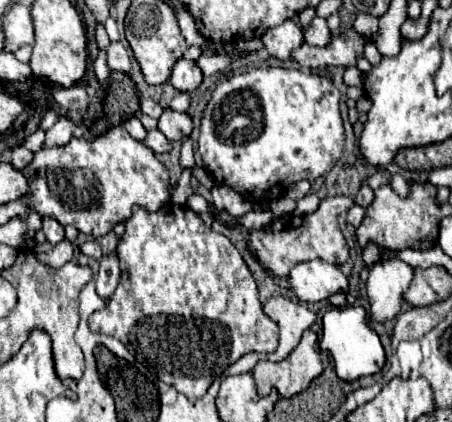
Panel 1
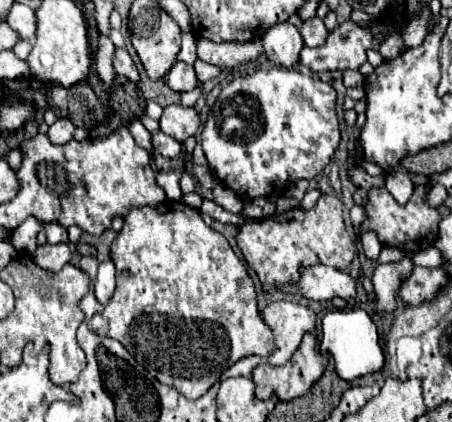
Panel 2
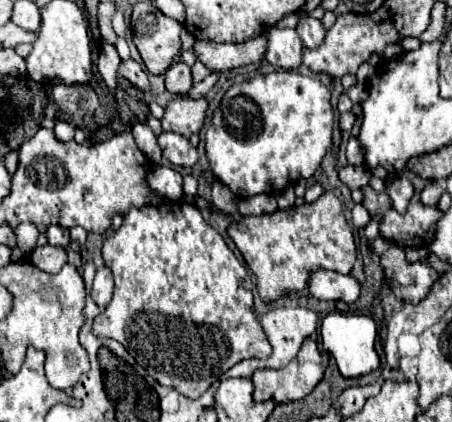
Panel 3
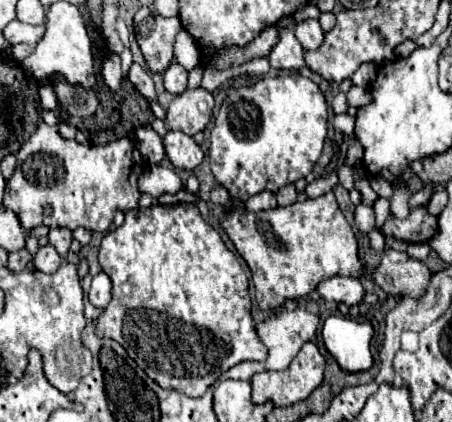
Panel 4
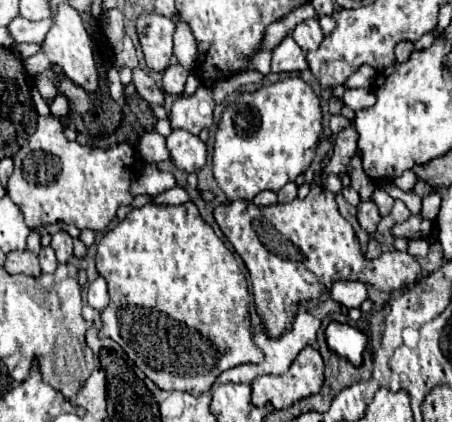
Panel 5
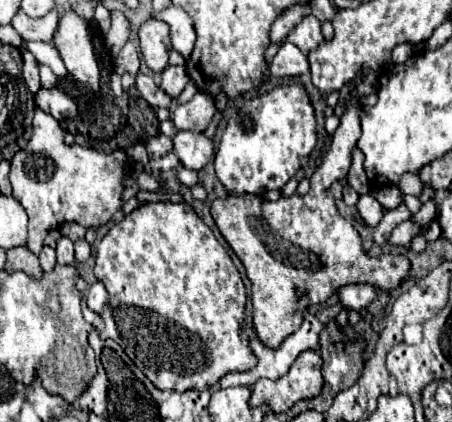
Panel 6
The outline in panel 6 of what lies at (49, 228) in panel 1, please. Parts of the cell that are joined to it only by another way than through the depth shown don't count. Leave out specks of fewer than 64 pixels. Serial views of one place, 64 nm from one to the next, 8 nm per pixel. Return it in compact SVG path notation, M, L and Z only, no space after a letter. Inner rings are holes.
M62 236L62 238L58 240L56 256L58 256L58 264L62 264L62 266L76 262L76 258L74 258L74 246L72 246L72 240L70 240L70 238Z

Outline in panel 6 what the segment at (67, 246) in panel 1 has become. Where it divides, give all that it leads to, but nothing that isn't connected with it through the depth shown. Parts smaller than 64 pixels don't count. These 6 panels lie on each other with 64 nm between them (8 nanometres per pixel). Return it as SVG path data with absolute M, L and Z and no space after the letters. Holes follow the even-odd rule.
M44 246L38 256L40 256L40 266L44 272L50 272L56 266L56 252L50 246Z

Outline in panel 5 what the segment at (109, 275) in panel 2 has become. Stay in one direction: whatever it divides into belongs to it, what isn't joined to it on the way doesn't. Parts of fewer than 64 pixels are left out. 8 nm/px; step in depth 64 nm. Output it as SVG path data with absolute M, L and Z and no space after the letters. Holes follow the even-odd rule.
M98 276L90 286L88 286L88 304L98 311L104 310L108 305L108 290L106 290L106 282L102 276Z

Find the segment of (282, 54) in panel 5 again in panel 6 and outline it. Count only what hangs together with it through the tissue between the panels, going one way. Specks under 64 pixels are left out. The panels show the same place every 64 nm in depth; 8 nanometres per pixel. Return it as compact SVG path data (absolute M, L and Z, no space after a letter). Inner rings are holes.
M284 42L278 54L272 58L270 70L272 70L272 76L276 78L296 78L308 72L310 68L308 68L306 54L302 54L294 44Z

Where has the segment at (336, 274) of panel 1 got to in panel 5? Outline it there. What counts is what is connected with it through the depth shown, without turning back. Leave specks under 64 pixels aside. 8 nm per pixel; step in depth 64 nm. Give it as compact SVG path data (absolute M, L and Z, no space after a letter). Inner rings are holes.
M336 282L330 288L330 296L346 308L360 308L368 298L368 288L364 282Z

